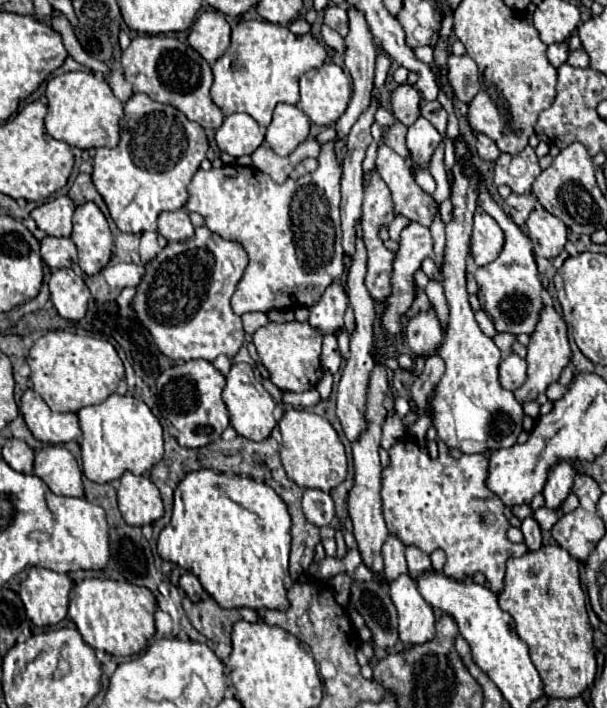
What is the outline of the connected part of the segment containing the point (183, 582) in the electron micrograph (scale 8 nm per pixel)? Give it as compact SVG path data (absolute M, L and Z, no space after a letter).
M183 573L181 579L179 579L179 587L185 591L185 595L191 601L199 601L201 595L203 595L203 587L201 587L199 579L193 573Z

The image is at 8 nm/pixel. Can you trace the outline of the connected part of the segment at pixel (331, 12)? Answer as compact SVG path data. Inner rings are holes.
M329 5L329 7L325 9L325 23L327 23L331 29L335 29L337 33L341 33L343 37L345 37L347 31L349 31L347 11L341 9L341 7L337 7L337 5Z

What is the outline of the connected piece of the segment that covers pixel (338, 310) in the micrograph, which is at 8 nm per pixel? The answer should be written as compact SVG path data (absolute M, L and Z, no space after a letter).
M331 285L321 301L309 309L309 325L315 327L321 335L337 335L339 351L343 357L349 355L349 333L343 325L343 315L347 309L347 295L341 285Z

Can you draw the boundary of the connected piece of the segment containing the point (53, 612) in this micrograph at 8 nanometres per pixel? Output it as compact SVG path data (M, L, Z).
M33 567L19 589L19 597L31 623L37 627L49 627L65 619L71 585L73 581L65 573Z

